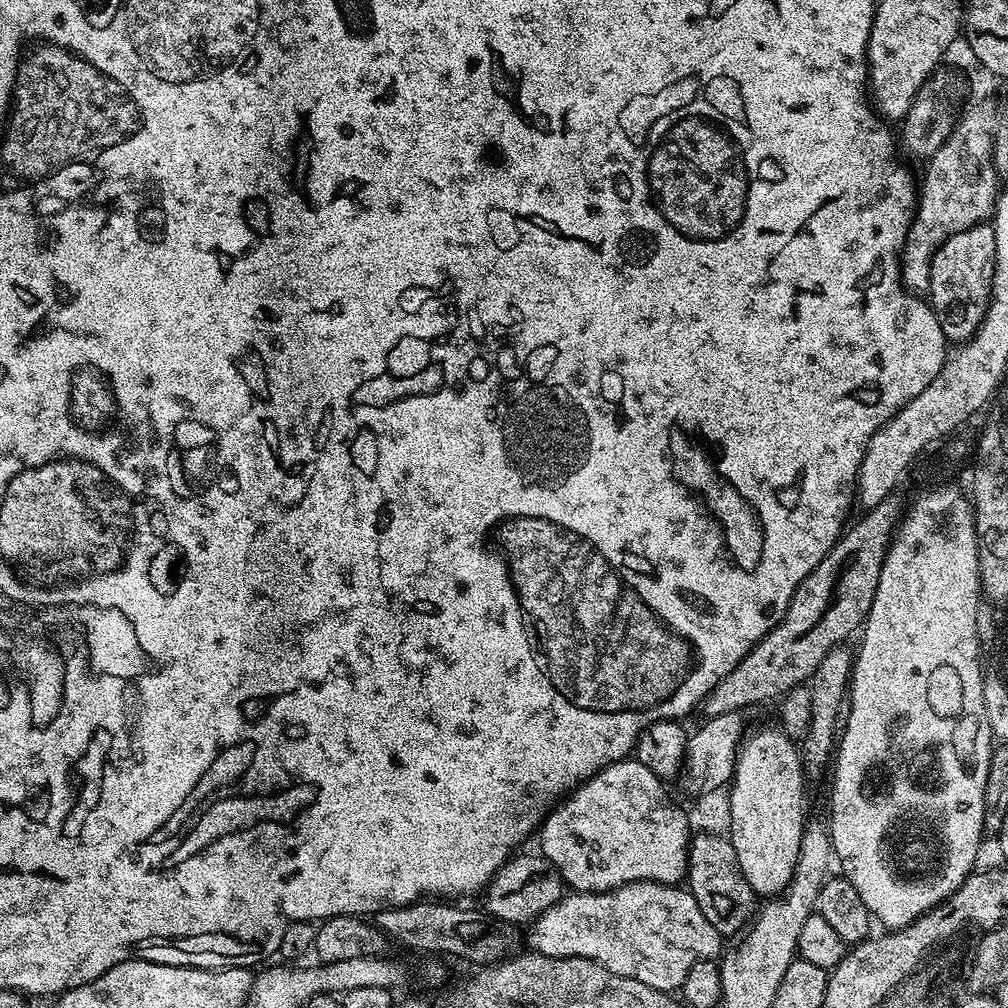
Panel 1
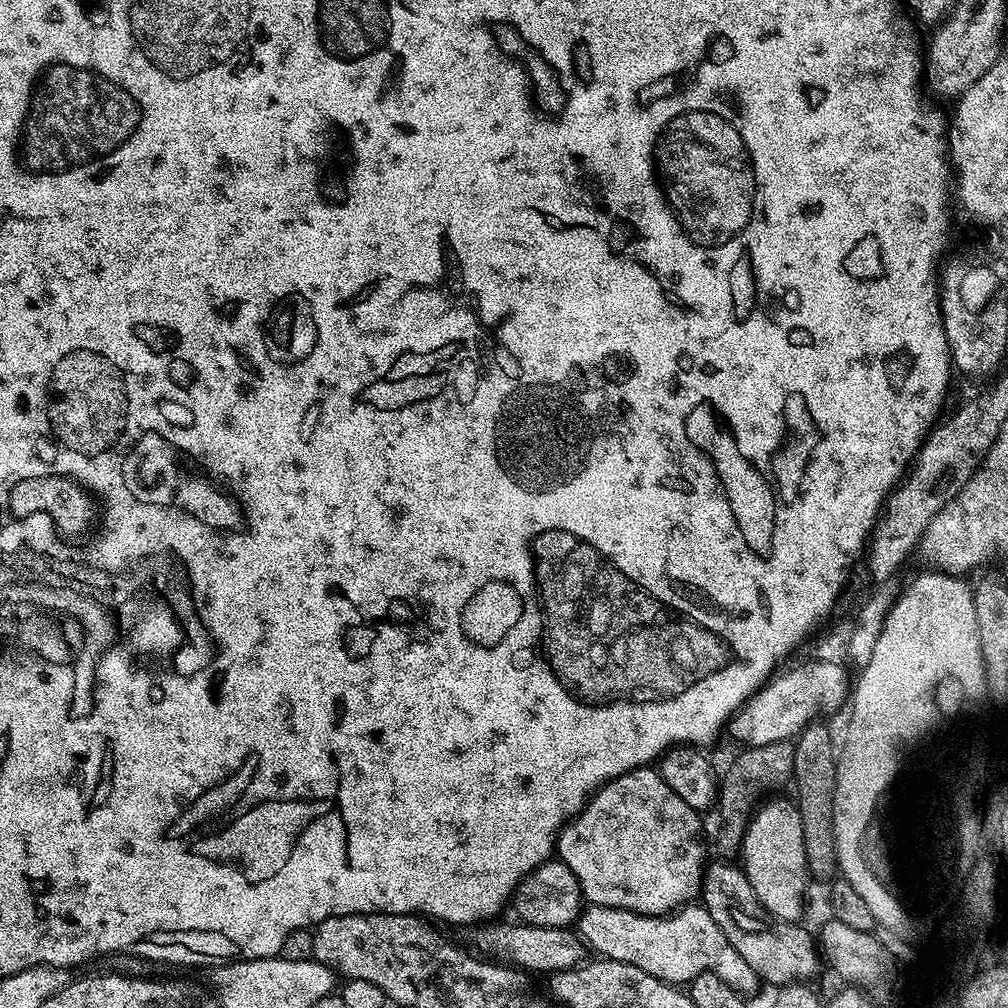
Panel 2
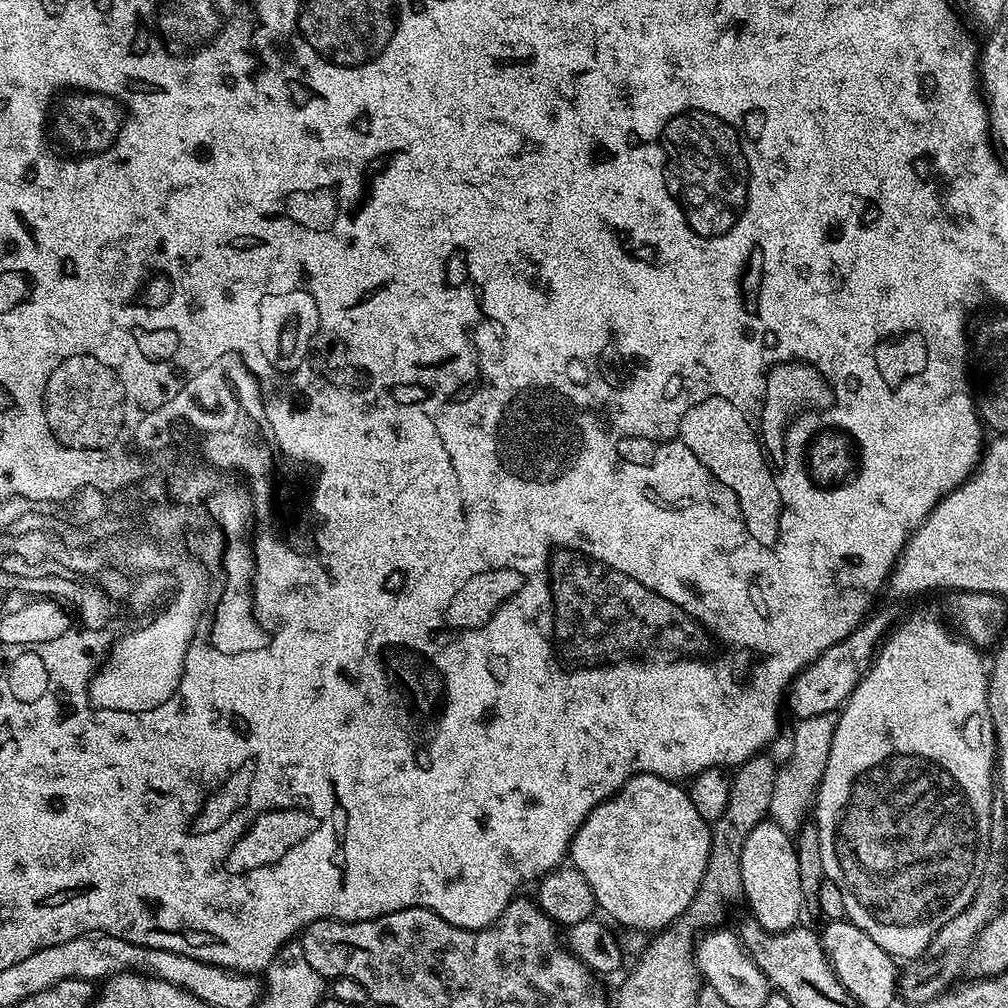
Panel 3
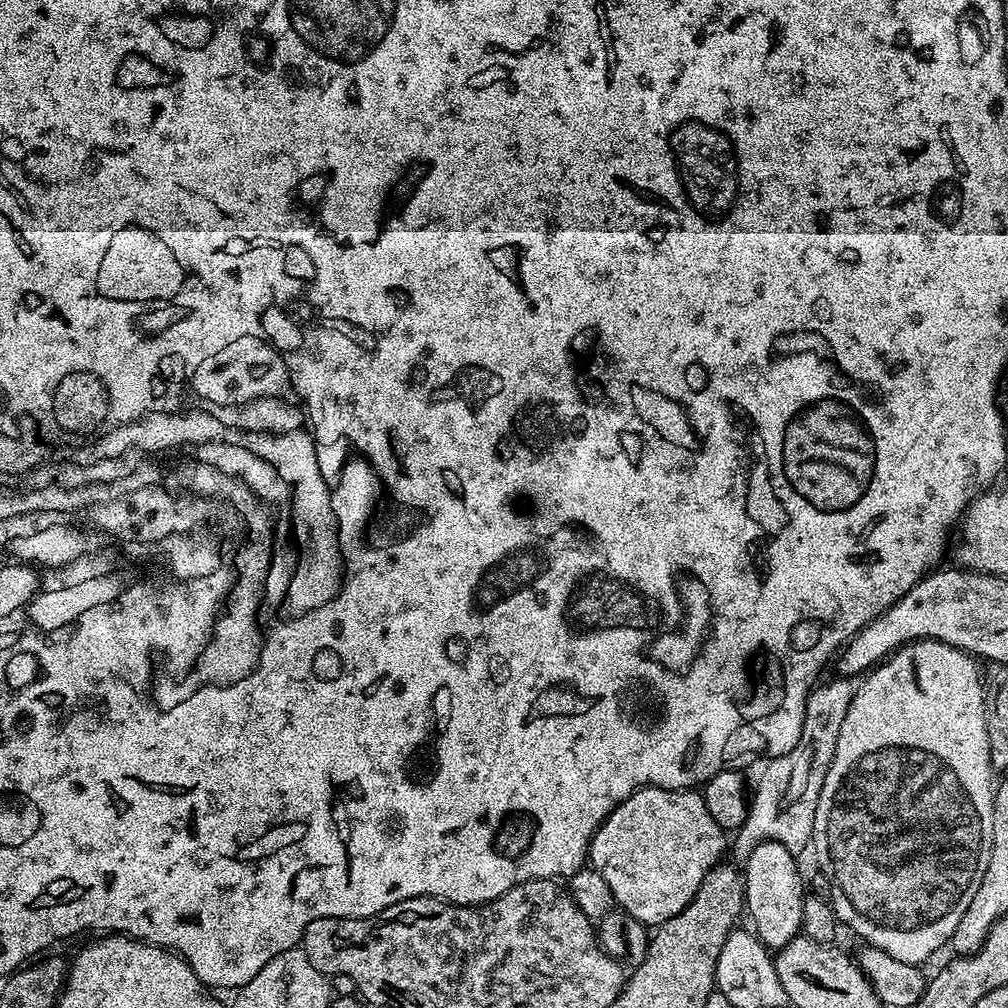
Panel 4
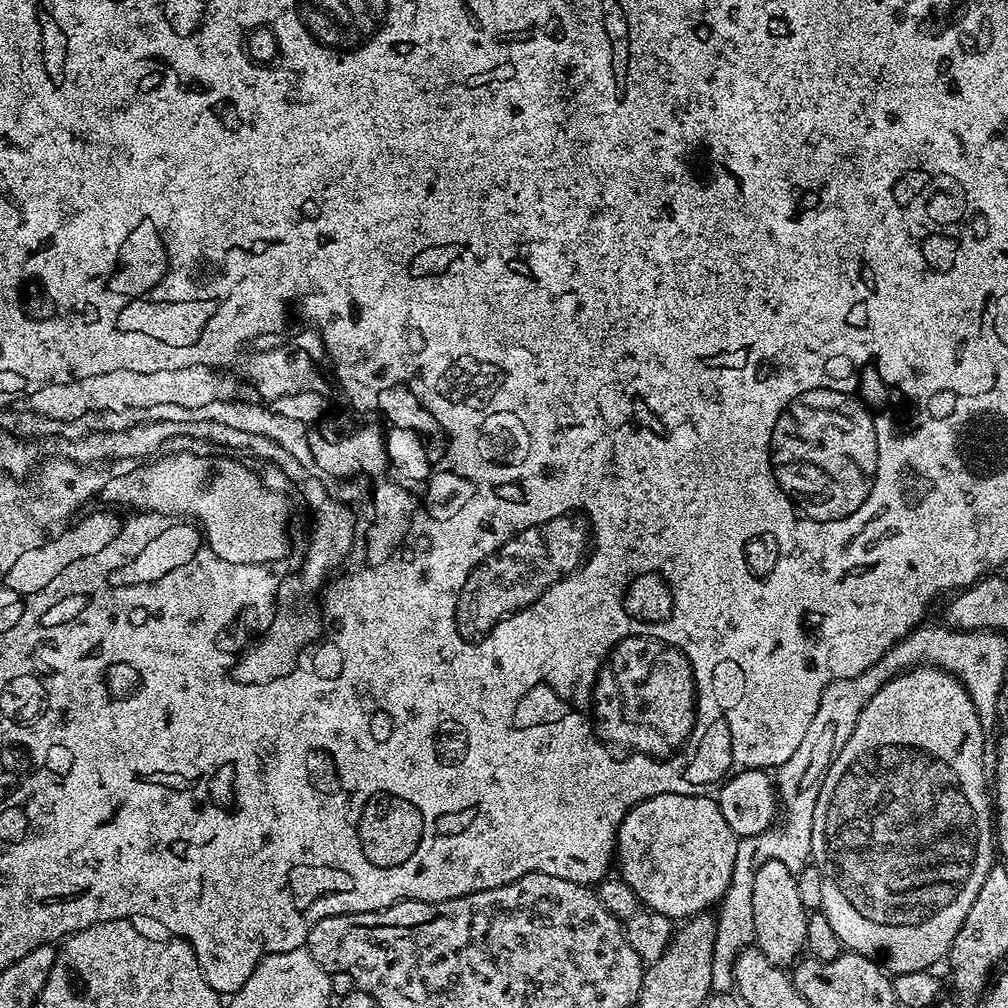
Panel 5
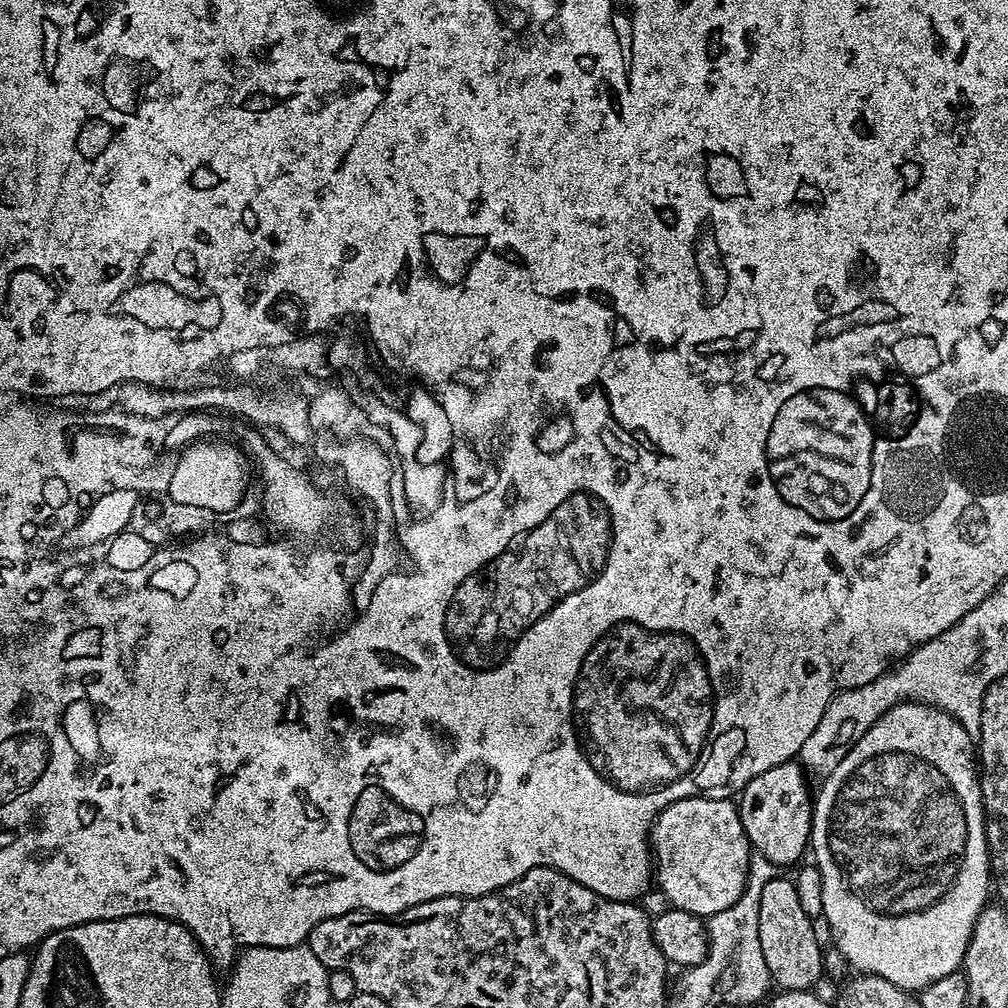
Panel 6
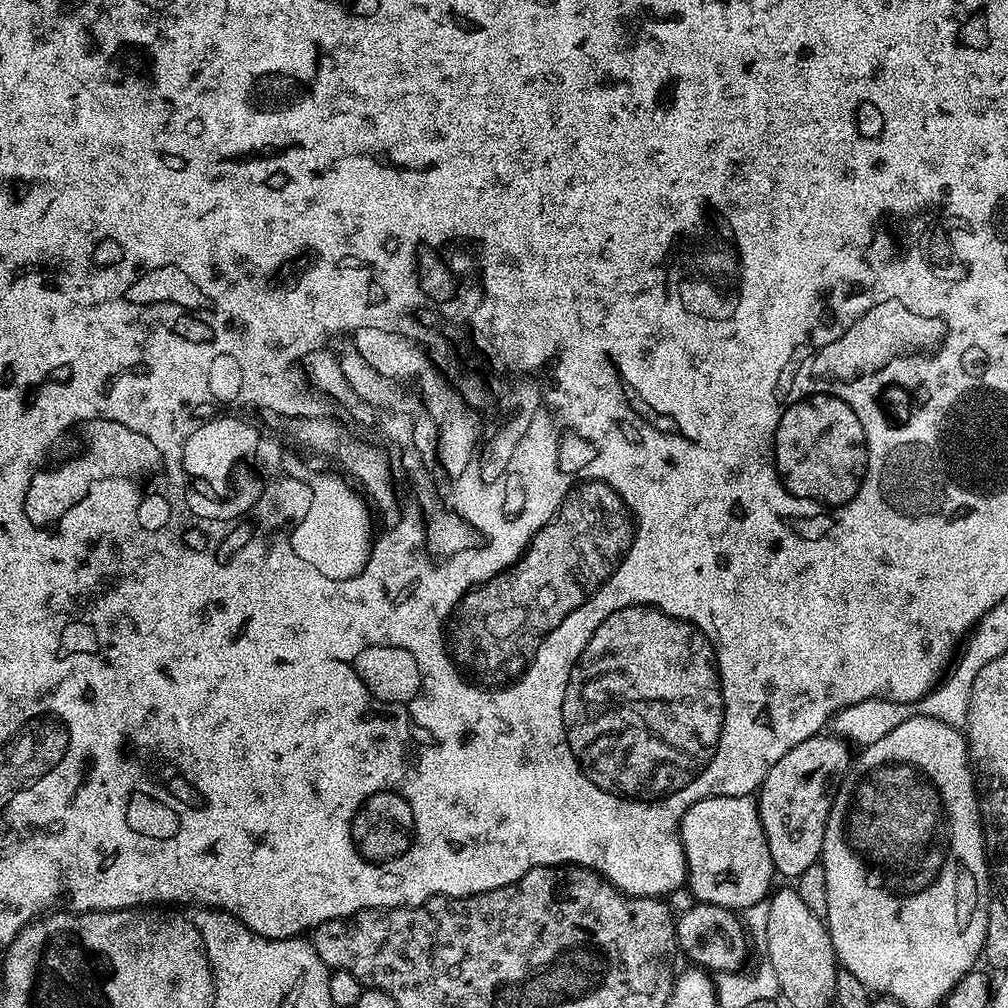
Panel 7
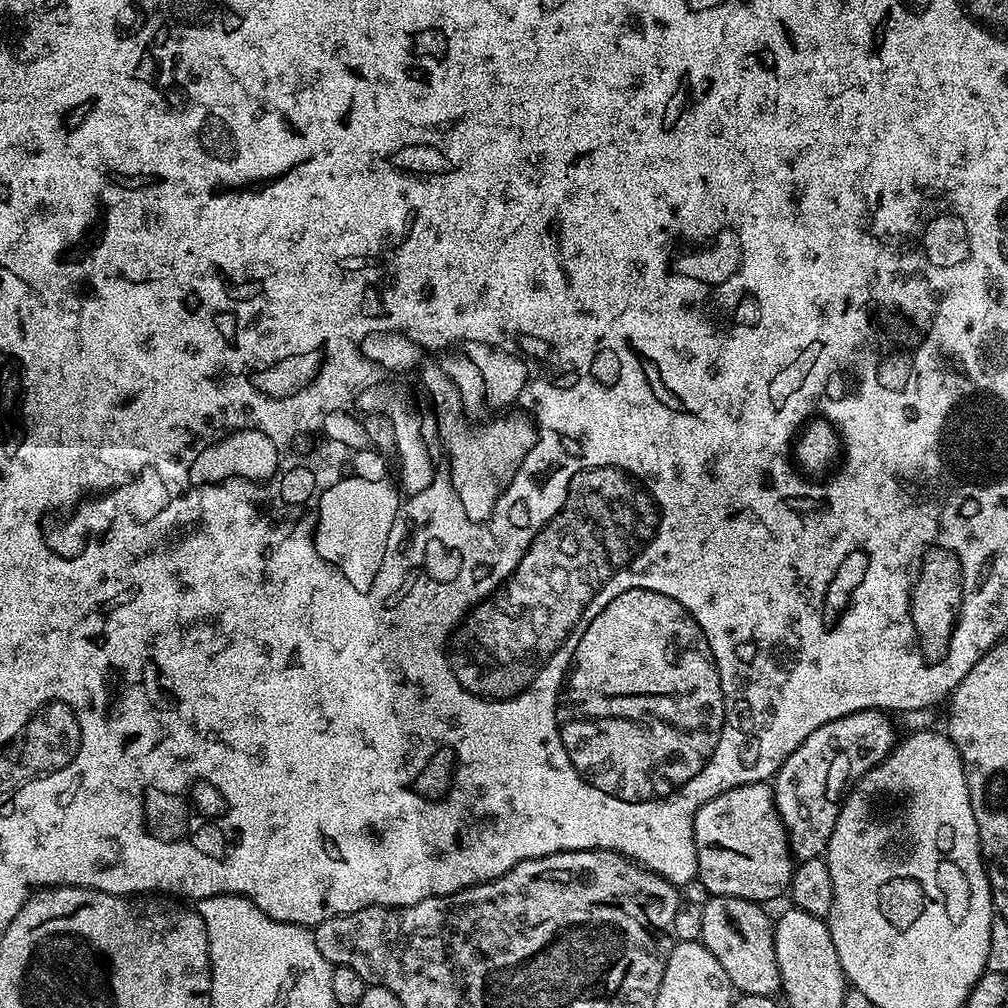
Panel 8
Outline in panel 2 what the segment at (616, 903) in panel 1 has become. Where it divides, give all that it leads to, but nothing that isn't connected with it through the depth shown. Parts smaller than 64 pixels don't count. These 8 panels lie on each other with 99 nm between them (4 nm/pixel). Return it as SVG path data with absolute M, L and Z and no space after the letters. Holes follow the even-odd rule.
M689 902L663 916L643 916L642 913L631 912L625 908L607 908L594 904L581 911L578 935L591 951L592 948L596 951L593 953L597 957L638 966L638 970L646 970L646 974L659 980L665 980L668 984L687 985L695 976L703 972L718 974L718 978L722 978L722 982L726 982L726 986L730 986L735 992L741 994L755 993L762 984L756 972L750 970L750 966L746 966L742 954L738 954L738 950L734 950L734 946L730 946L730 942L726 942L726 934L722 934L722 930L718 930L714 918L710 918L707 910L696 902Z

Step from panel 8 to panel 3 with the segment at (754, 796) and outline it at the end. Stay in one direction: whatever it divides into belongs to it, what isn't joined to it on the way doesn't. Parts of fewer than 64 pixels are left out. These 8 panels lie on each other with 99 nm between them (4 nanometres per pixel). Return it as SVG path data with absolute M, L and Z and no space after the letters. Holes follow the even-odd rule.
M638 774L632 776L625 782L619 790L609 798L604 800L595 808L591 814L584 819L584 824L576 831L572 839L572 847L570 849L570 864L582 874L582 878L586 878L586 882L590 882L590 890L594 890L594 898L596 899L597 909L609 921L615 922L621 929L637 928L640 932L648 932L647 934L655 934L670 924L676 923L680 915L684 913L690 906L690 902L694 898L694 894L698 890L698 886L702 882L702 874L706 870L706 862L710 858L710 838L712 837L712 829L709 821L702 818L702 814L698 814L698 806L694 806L691 795L687 791L684 792L679 783L663 780L661 776L654 774Z

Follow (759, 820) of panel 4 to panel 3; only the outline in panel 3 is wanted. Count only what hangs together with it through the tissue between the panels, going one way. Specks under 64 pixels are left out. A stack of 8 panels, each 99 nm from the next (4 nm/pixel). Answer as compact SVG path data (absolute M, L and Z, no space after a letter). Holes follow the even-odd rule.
M831 712L818 714L799 721L795 726L797 728L792 736L792 753L789 754L788 761L781 763L776 769L774 796L770 798L768 807L771 823L782 826L782 830L789 834L798 833L809 819L810 809L822 782L822 774L826 770L826 762L830 758L836 716Z

